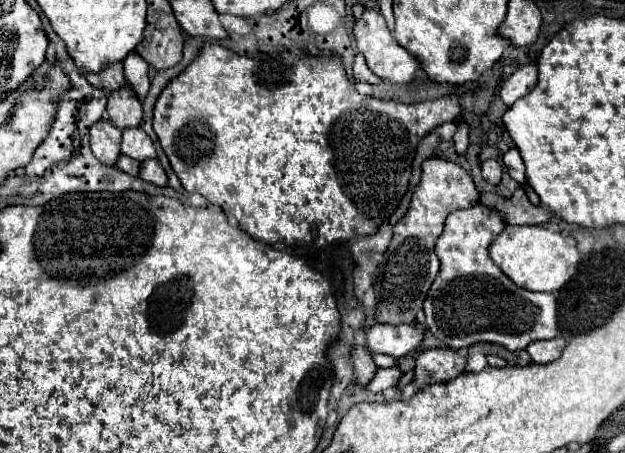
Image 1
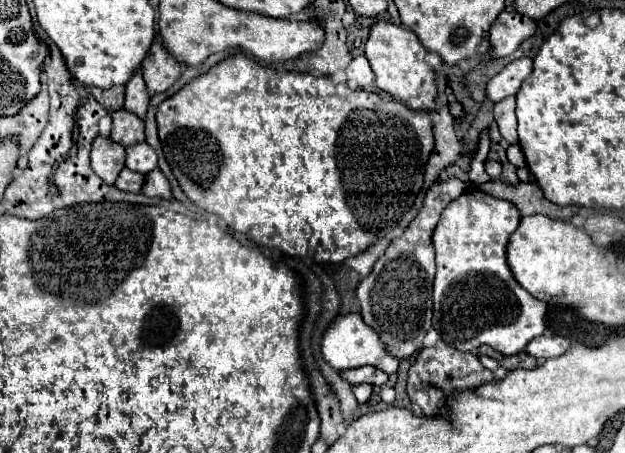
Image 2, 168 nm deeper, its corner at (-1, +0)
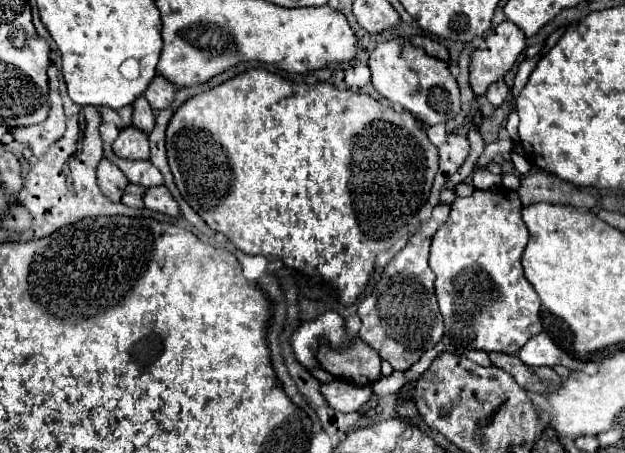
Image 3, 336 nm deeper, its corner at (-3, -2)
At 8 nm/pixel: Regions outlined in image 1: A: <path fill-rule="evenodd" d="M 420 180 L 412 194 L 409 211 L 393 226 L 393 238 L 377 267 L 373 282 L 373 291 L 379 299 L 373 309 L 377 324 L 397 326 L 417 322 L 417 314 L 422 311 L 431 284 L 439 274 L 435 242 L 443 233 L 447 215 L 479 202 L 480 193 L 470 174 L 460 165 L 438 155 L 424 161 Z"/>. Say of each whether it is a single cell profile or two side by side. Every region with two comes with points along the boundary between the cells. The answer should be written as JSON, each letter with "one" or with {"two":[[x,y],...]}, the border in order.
{"A":"one"}

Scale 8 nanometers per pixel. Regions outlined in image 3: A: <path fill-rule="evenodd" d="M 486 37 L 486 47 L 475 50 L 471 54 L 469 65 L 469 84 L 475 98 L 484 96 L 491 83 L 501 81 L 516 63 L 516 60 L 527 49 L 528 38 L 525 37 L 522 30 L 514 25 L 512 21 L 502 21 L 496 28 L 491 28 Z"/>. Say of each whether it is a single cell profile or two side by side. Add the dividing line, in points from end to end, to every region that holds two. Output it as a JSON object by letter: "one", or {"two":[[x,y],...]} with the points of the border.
{"A":"one"}

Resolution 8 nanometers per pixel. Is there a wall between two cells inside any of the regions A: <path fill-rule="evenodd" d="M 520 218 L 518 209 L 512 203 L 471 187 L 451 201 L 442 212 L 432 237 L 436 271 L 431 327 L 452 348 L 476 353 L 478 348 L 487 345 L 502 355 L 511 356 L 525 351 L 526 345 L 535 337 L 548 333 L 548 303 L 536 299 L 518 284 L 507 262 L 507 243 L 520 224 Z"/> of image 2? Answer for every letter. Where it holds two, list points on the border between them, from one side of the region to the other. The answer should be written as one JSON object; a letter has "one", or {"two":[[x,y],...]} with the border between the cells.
{"A":"one"}

